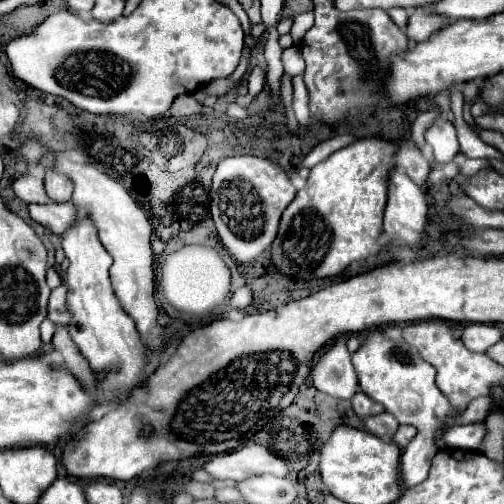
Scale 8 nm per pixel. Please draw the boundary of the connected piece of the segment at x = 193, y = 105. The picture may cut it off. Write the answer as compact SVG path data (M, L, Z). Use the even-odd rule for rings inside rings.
M182 94L182 96L178 96L174 102L172 102L172 106L170 106L170 110L166 112L166 116L190 116L190 114L196 114L196 112L200 112L200 104L194 100L194 96L192 94Z

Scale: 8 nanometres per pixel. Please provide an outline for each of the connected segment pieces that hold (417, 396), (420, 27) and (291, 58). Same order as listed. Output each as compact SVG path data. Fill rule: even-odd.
M380 330L368 332L368 338L352 356L352 362L362 392L370 396L374 402L380 402L386 408L386 412L398 418L400 424L412 424L418 430L418 434L404 448L402 454L402 484L404 488L420 484L422 480L426 480L430 462L438 452L436 446L438 434L442 434L446 422L458 414L456 408L452 408L452 404L448 402L448 398L442 392L438 392L438 386L434 382L436 368L430 366L414 346L384 338ZM408 402L410 402L410 416L408 416Z
M416 8L416 10L410 12L406 34L410 36L412 42L418 42L418 40L426 40L432 32L436 32L442 26L444 26L442 16L432 14L426 8Z
M293 45L283 50L282 63L285 74L292 78L305 71L305 62L298 46Z

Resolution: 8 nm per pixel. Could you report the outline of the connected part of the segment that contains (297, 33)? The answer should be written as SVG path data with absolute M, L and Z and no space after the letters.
M304 12L304 14L300 14L300 16L294 18L290 34L292 34L292 38L294 38L296 44L302 42L302 36L312 28L312 24L314 24L314 14L312 12Z

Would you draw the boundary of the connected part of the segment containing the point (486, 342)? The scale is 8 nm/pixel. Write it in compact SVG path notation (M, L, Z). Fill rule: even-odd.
M468 324L462 330L460 340L472 352L486 352L490 344L496 344L502 338L502 332L492 324Z

